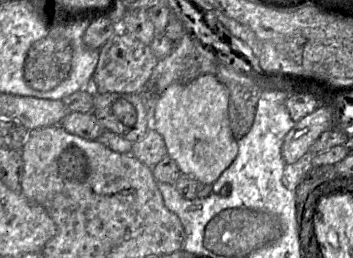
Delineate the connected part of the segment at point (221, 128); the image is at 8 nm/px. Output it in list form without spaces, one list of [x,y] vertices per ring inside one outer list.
[[[211,74],[201,75],[188,83],[171,84],[160,96],[150,128],[162,136],[167,155],[177,163],[182,174],[200,183],[213,185],[237,157],[239,148],[231,130],[229,103],[228,88]]]

